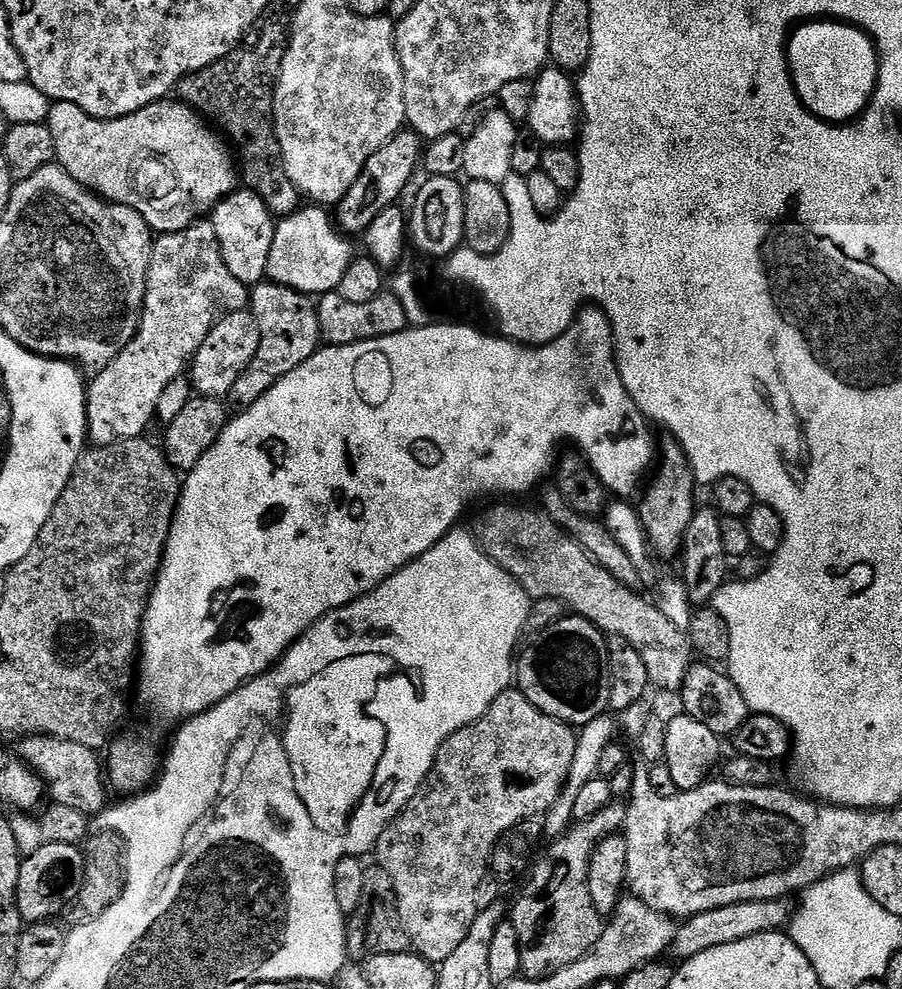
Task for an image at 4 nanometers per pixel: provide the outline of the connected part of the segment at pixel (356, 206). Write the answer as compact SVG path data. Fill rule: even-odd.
M401 130L396 133L390 142L386 142L362 166L362 174L346 190L346 194L340 199L339 204L334 208L334 224L341 233L344 234L362 234L382 214L382 210L393 207L396 200L408 188L408 183L412 180L416 168L418 172L418 161L422 156L422 141L415 132L411 130Z

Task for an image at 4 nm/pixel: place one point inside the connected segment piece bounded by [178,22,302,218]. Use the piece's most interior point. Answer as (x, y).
(236, 92)

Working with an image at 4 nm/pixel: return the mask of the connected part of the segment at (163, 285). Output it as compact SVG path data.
M201 218L196 223L191 224L186 230L178 230L177 232L166 232L155 237L152 245L152 253L150 254L150 264L148 273L146 274L146 284L144 290L144 305L140 311L140 324L136 328L134 338L117 356L115 356L108 365L99 369L95 373L96 376L86 388L86 414L88 415L88 434L86 437L89 445L101 448L102 446L110 446L114 442L122 442L123 440L138 440L145 435L144 432L156 420L156 411L158 410L158 402L162 399L162 394L166 394L166 386L170 386L170 382L181 379L185 375L186 369L189 367L190 361L196 355L198 346L202 346L205 341L206 334L210 332L217 320L221 316L229 316L235 312L243 312L250 304L250 288L249 285L238 282L238 278L234 278L234 274L230 274L230 270L226 270L226 262L222 262L222 254L218 246L218 238L214 234L214 226L211 219Z

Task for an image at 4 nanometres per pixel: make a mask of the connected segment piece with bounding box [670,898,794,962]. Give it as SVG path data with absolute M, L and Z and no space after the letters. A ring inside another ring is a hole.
M788 898L738 902L734 906L718 906L718 910L706 910L697 916L687 917L677 927L676 937L670 949L671 955L676 955L677 961L683 962L702 954L702 950L714 950L714 946L726 946L726 942L742 942L742 938L750 938L754 934L779 932L789 923L793 911L793 901Z

